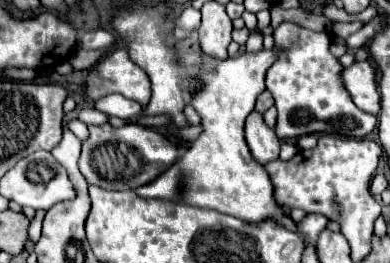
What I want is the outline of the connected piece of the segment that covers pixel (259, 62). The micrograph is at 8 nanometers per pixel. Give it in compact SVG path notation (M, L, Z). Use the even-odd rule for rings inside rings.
M275 47L261 49L257 53L241 53L227 59L201 55L201 65L193 71L201 85L193 91L191 105L201 117L203 131L167 171L163 171L151 183L133 189L135 195L143 199L165 199L193 207L215 209L249 223L275 219L287 229L297 231L295 221L291 221L291 217L287 217L283 209L275 205L273 185L267 177L267 171L265 167L259 167L253 157L249 157L247 143L243 141L243 123L253 111L259 93L263 93L265 73L275 59Z

